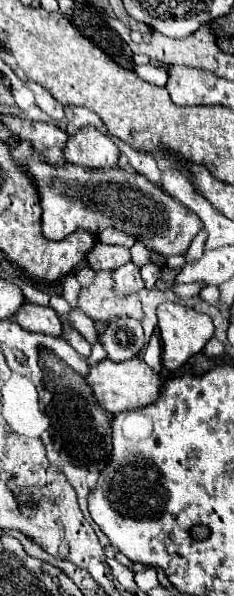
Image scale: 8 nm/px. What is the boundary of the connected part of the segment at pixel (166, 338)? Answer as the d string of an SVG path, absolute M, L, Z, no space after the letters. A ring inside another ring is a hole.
M165 302L157 308L159 316L159 330L161 330L161 340L163 340L163 366L173 372L179 366L183 366L191 356L199 354L205 344L213 338L215 326L207 314L199 314L193 308L187 308L177 302Z

